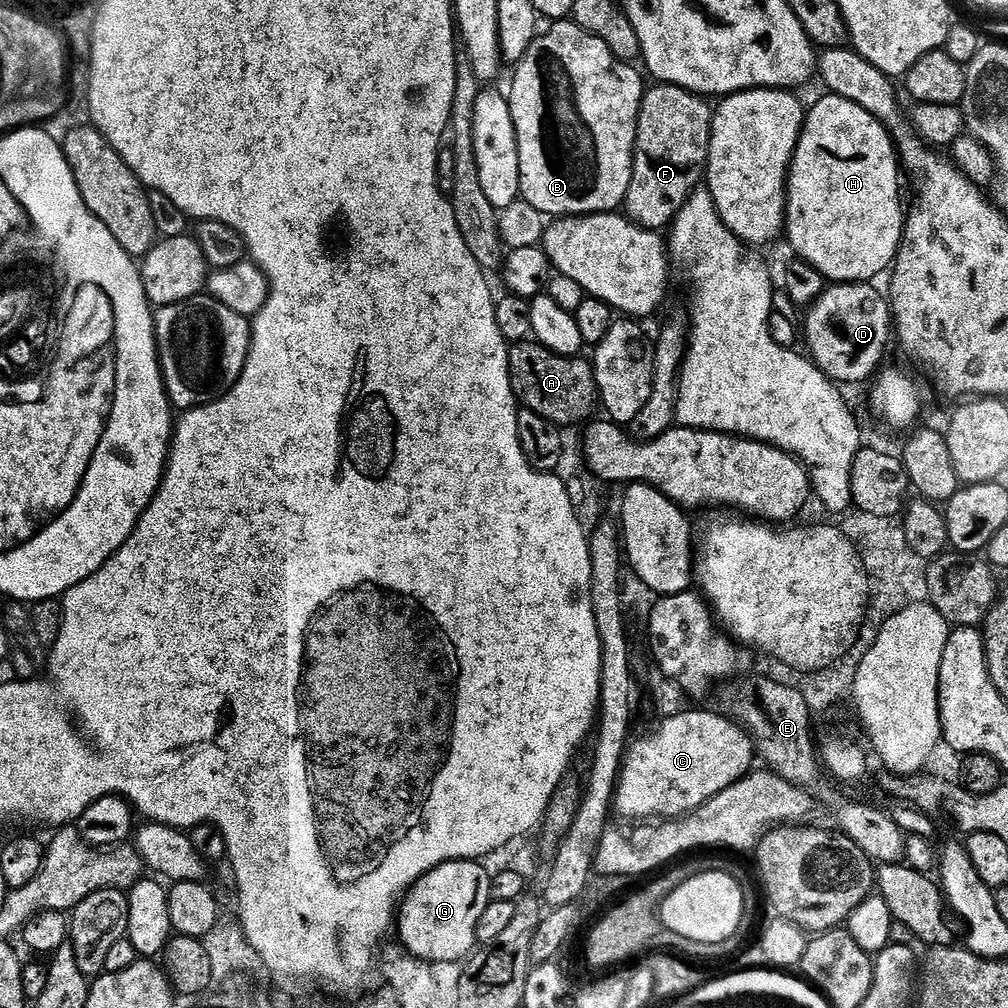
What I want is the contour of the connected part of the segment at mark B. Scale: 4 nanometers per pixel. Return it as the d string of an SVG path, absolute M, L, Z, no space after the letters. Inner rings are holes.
M571 19L553 23L549 28L552 28L549 32L541 31L537 35L530 50L515 65L512 92L507 93L518 134L521 197L549 218L615 212L630 190L638 114L646 91L645 77L640 77L631 63L619 60L602 38L582 30Z

